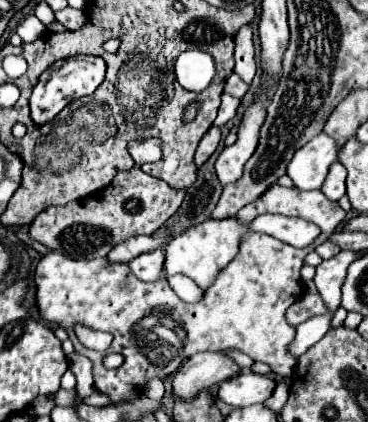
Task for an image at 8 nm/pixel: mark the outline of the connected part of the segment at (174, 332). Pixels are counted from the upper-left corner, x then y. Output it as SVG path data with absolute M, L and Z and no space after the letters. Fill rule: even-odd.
M273 183L261 199L245 205L237 217L251 221L261 213L299 217L315 223L321 233L303 249L295 249L265 233L247 235L241 243L239 255L217 275L213 287L205 291L197 305L181 301L169 287L167 279L143 283L131 275L127 265L111 265L107 259L69 259L57 251L49 251L35 267L35 307L39 319L49 327L59 325L67 333L73 331L75 321L81 321L113 335L113 343L107 353L123 355L123 365L117 369L107 369L103 361L95 361L92 368L95 389L107 393L113 403L139 395L145 379L165 379L183 365L183 359L189 359L193 353L201 351L223 351L235 347L247 353L253 361L267 363L273 373L289 377L293 375L297 359L287 355L287 343L295 337L295 329L285 321L285 311L303 291L299 269L303 267L305 255L319 243L325 243L343 223L345 211L339 203L327 201L321 191L299 191L297 187L287 189ZM149 315L161 317L157 335L135 335L137 323Z

